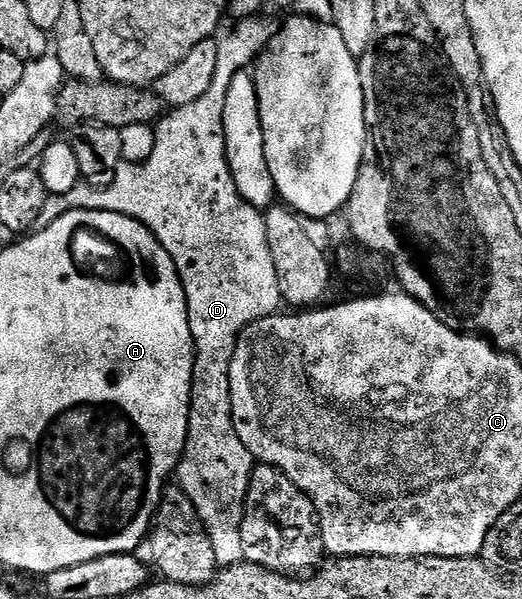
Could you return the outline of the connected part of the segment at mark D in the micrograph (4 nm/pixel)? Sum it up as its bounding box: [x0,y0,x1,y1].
[40,18,283,568]

